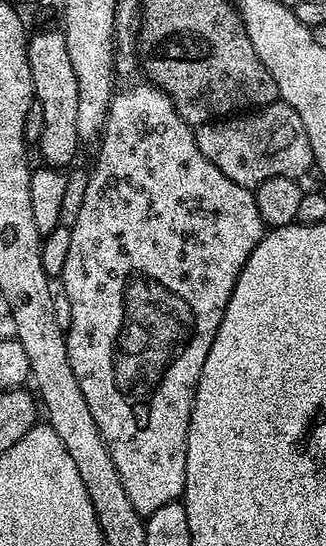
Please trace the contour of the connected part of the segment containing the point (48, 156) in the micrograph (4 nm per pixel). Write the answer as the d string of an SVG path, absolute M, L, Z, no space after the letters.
M62 30L39 31L36 35L34 32L27 40L27 60L35 90L34 102L37 104L37 111L43 114L43 124L39 127L39 155L43 158L40 160L49 167L70 168L75 154L81 150L77 133L77 73L73 73L73 64L69 61L69 49L65 45Z

